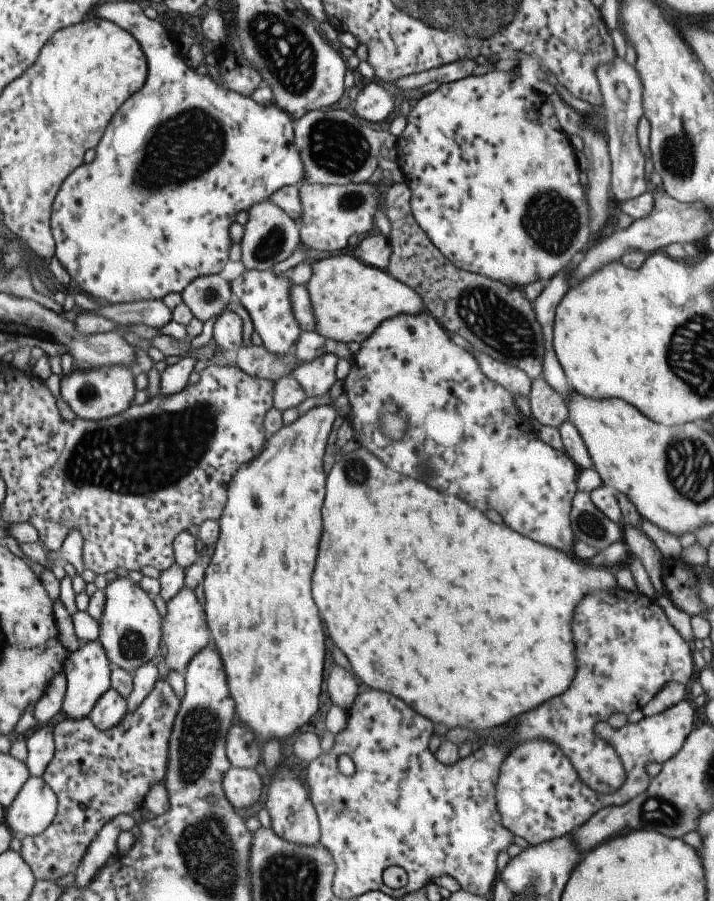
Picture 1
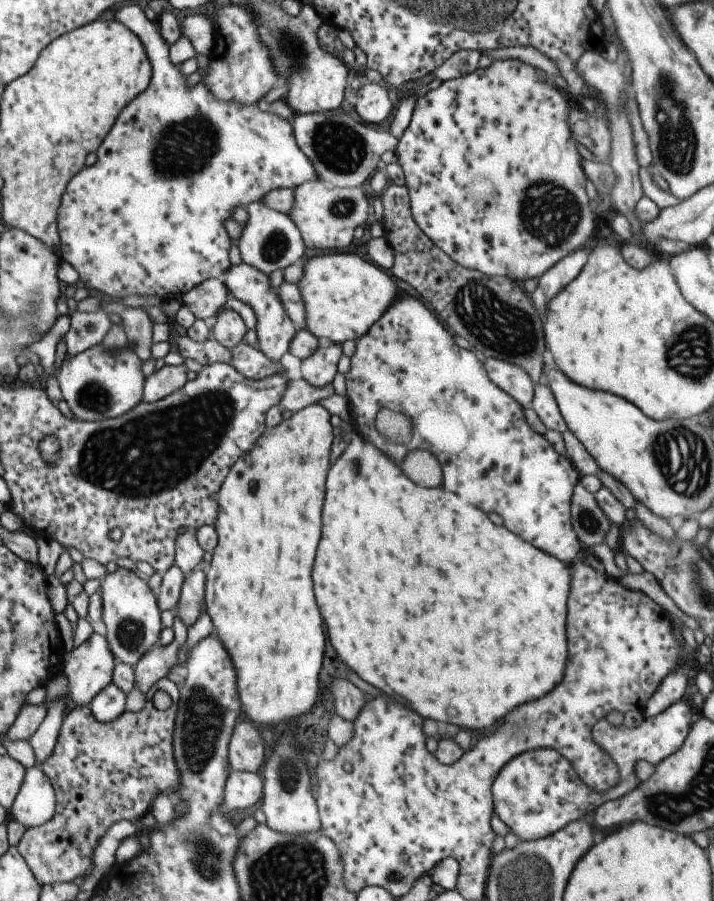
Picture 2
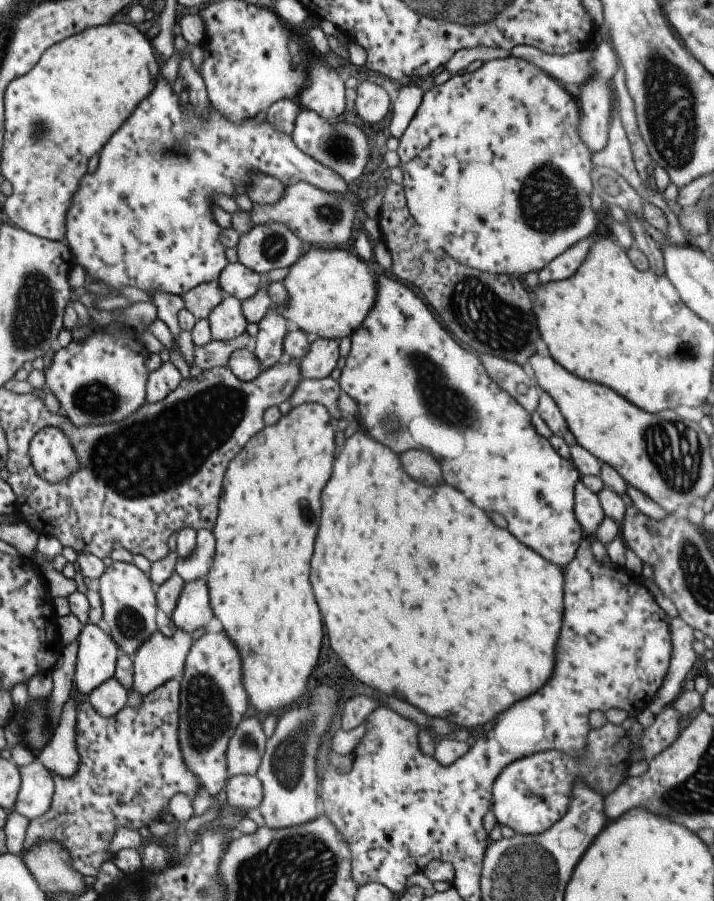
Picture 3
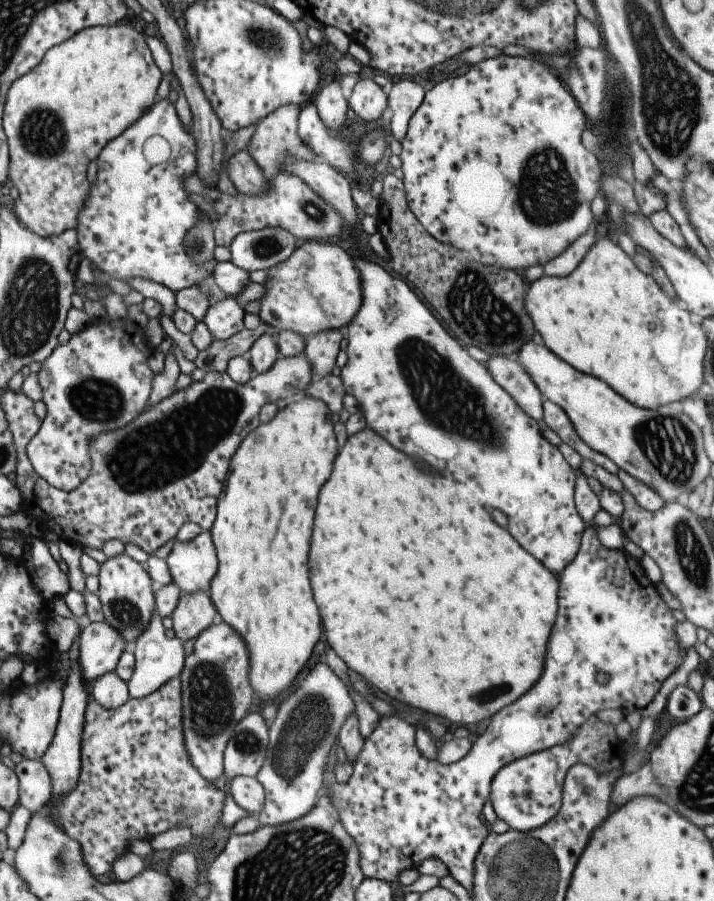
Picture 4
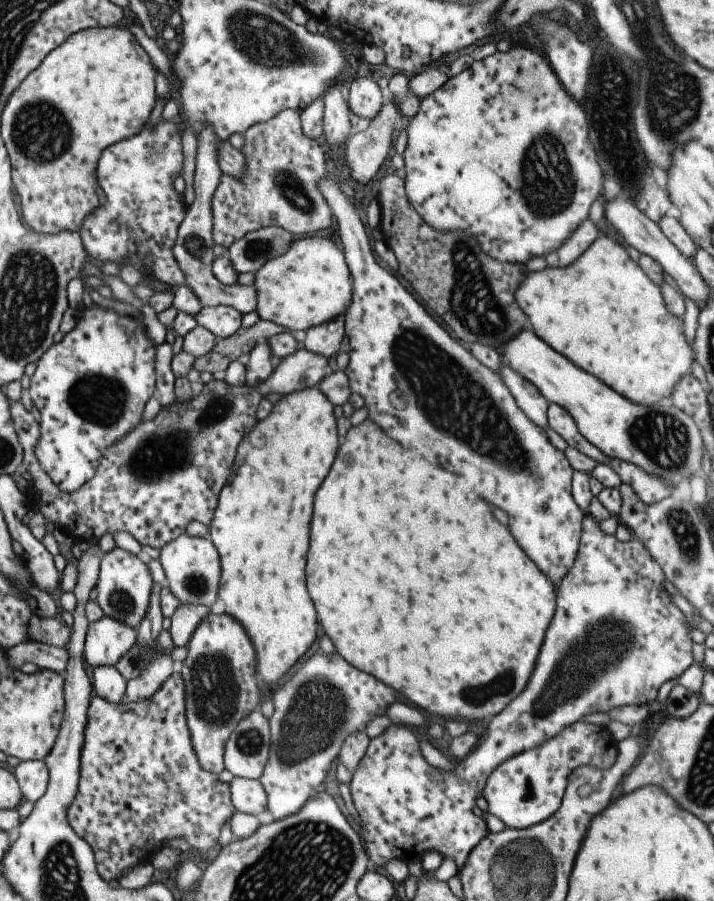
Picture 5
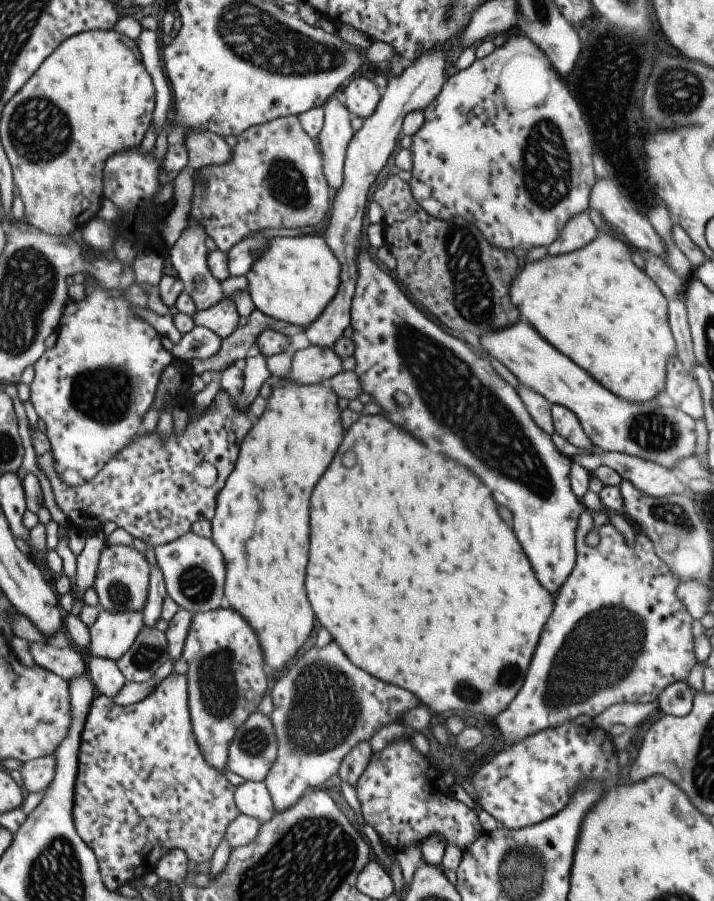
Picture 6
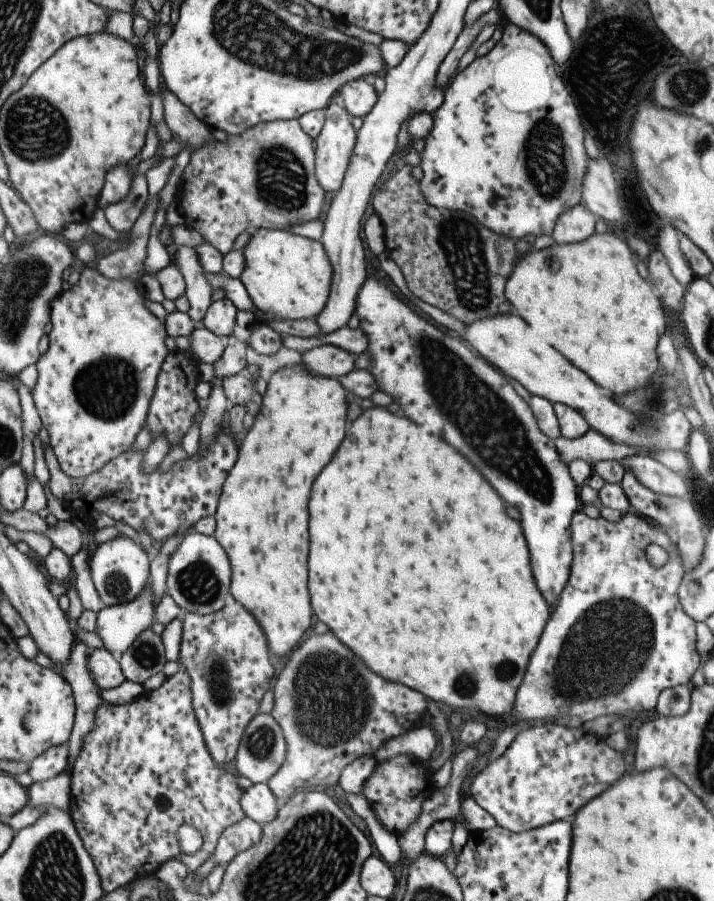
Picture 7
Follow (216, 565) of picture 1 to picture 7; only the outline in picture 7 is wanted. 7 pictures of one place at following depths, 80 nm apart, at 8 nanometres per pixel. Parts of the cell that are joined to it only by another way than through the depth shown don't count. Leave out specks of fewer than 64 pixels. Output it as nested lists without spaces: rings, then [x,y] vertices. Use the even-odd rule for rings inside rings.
[[[293,363],[292,365],[285,365],[283,367],[278,368],[272,373],[268,373],[269,376],[266,379],[266,389],[261,399],[261,408],[259,408],[259,412],[257,412],[257,416],[254,416],[253,426],[248,430],[247,434],[243,440],[241,440],[241,444],[238,447],[238,451],[236,453],[236,459],[233,463],[233,466],[227,472],[225,480],[222,484],[222,491],[218,498],[218,503],[216,506],[216,511],[213,516],[214,521],[216,522],[216,527],[214,528],[214,533],[212,534],[215,537],[215,540],[223,547],[227,558],[229,559],[231,565],[231,582],[229,583],[229,590],[231,596],[235,601],[239,602],[241,606],[245,606],[253,616],[255,616],[255,620],[259,623],[259,626],[263,628],[263,632],[265,632],[265,638],[267,638],[267,644],[269,644],[269,650],[273,652],[273,658],[275,660],[275,654],[278,656],[283,656],[289,648],[293,648],[296,644],[299,644],[299,640],[301,640],[301,636],[303,636],[303,632],[311,626],[311,606],[309,606],[309,596],[307,596],[307,570],[305,570],[305,560],[307,560],[307,500],[309,500],[309,488],[311,488],[311,482],[315,480],[315,476],[319,474],[319,470],[329,462],[329,458],[331,458],[331,454],[337,450],[337,446],[339,446],[339,442],[343,440],[343,436],[345,436],[345,416],[347,416],[347,402],[345,402],[345,390],[343,390],[343,386],[338,381],[336,377],[322,377],[319,375],[314,375],[310,373],[302,364]]]

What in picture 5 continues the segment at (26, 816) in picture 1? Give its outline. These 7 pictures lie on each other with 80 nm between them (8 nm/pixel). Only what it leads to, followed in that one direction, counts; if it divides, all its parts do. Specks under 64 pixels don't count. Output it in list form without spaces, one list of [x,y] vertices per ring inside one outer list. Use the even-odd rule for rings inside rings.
[[[32,759],[23,760],[13,768],[15,778],[18,779],[19,786],[22,788],[23,798],[31,804],[45,793],[48,784],[48,771],[42,760]]]

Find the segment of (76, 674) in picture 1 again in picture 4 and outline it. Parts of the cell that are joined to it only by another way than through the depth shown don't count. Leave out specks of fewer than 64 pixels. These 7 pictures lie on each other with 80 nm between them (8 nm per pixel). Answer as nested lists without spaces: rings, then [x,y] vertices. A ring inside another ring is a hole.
[[[105,621],[90,622],[80,630],[77,640],[77,664],[81,680],[87,685],[101,674],[113,672],[119,656],[127,647],[121,634]]]

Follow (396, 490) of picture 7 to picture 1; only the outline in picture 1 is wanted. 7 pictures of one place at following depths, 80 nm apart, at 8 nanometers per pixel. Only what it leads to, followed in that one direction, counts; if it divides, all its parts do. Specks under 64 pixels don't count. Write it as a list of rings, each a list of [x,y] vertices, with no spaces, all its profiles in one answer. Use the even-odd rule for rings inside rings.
[[[357,448],[333,464],[329,474],[325,476],[325,500],[323,500],[323,534],[319,540],[319,550],[315,556],[315,568],[311,576],[311,594],[315,604],[321,610],[321,568],[333,574],[333,598],[325,602],[323,618],[327,622],[327,634],[333,644],[343,652],[353,672],[365,682],[369,688],[383,690],[407,702],[417,714],[431,720],[433,724],[443,724],[447,728],[469,728],[469,730],[485,730],[493,726],[501,726],[513,716],[539,706],[541,702],[561,694],[575,672],[573,660],[573,642],[571,642],[571,610],[573,606],[591,592],[609,590],[615,587],[615,576],[612,569],[594,567],[588,562],[577,560],[572,554],[564,554],[539,544],[527,536],[519,536],[503,524],[493,524],[479,510],[471,508],[459,498],[449,494],[439,494],[437,490],[405,478],[391,468],[383,466],[373,454],[365,448]]]

